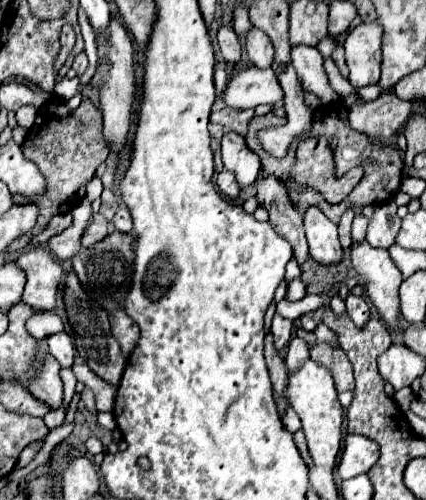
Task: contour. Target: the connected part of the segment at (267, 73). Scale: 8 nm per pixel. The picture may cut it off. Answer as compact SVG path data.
M241 69L237 75L231 77L225 93L223 103L235 109L253 109L261 103L275 105L283 99L281 85L273 69Z

